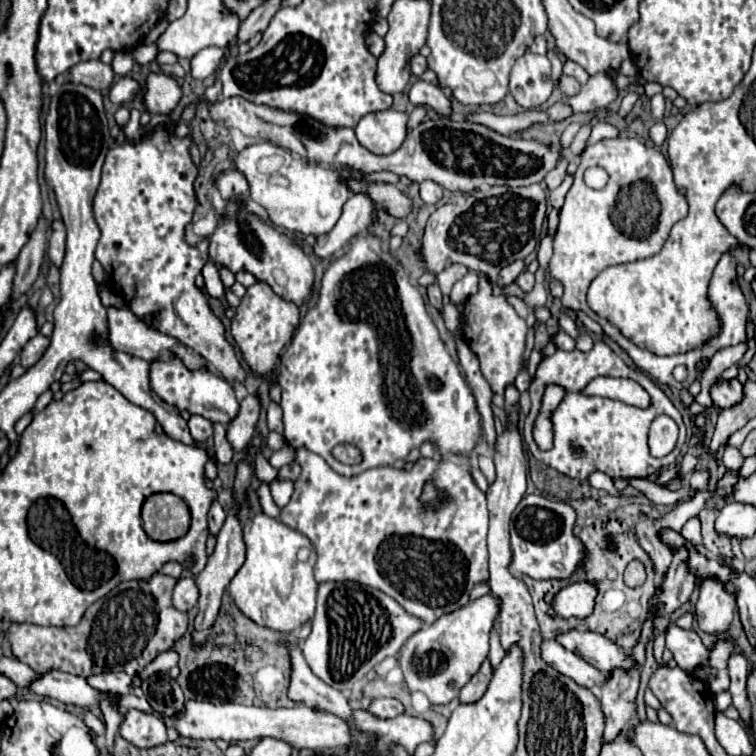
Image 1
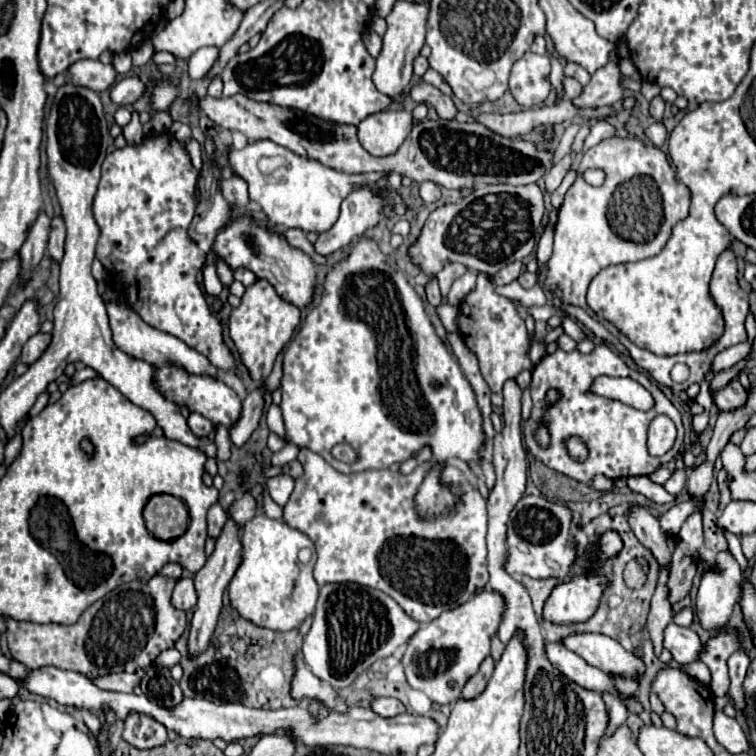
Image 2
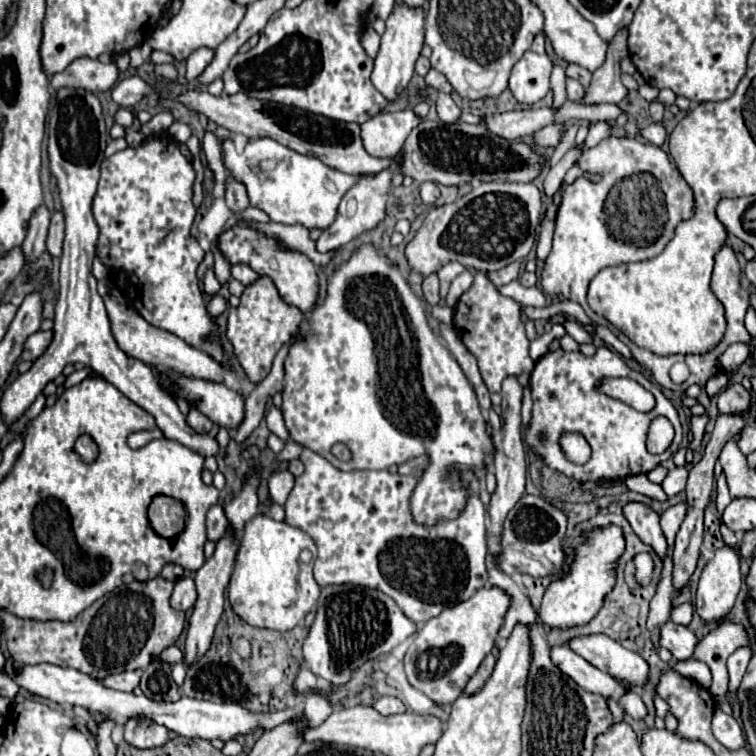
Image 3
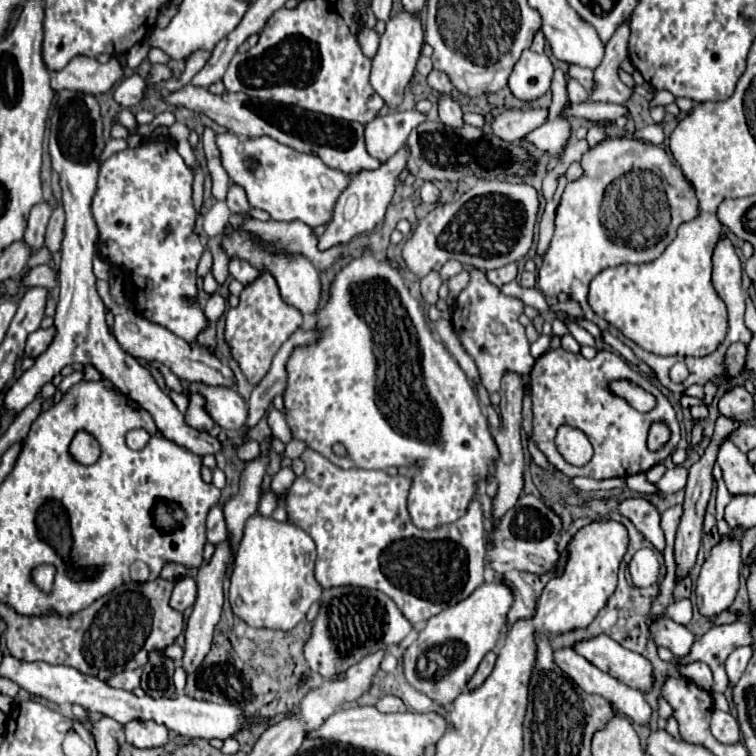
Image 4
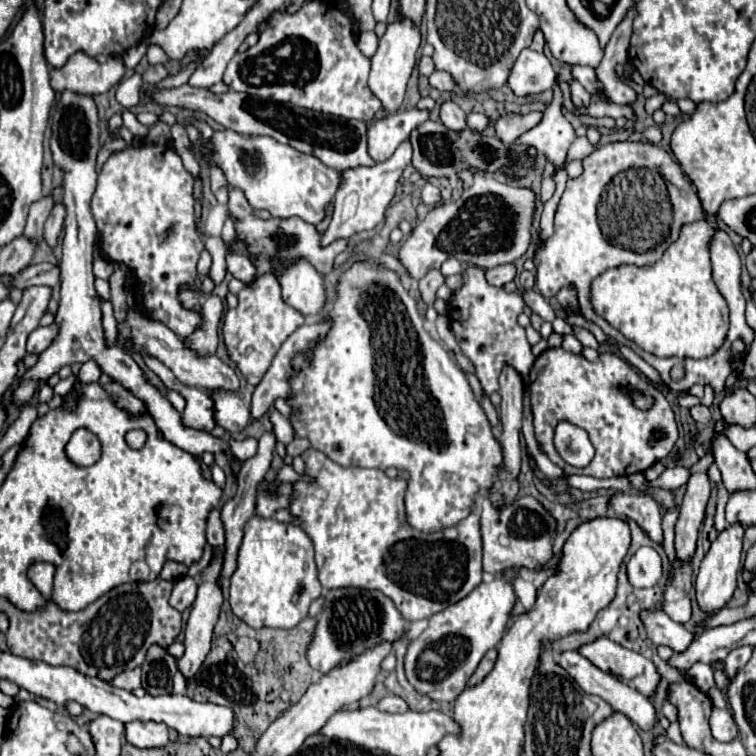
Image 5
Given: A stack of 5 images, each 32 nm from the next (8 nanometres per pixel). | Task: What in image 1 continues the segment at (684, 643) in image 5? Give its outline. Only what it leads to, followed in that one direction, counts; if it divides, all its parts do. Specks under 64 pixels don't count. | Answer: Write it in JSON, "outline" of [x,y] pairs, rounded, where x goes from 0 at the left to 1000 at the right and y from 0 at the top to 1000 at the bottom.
{"outline":[[[886,828],[881,836],[881,857],[892,865],[894,878],[915,892],[921,884],[931,889],[931,902],[942,905],[947,897],[947,884],[939,881],[939,860],[929,852],[926,841],[918,833],[902,833],[897,828]]]}

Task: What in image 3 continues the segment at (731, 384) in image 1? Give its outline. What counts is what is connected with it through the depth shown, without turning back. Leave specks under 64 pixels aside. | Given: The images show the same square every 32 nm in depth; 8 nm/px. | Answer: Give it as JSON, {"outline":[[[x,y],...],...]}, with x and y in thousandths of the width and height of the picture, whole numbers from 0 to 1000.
{"outline":[[[968,508],[950,521],[950,542],[958,548],[984,545],[989,540],[992,540],[992,519],[979,508]]]}

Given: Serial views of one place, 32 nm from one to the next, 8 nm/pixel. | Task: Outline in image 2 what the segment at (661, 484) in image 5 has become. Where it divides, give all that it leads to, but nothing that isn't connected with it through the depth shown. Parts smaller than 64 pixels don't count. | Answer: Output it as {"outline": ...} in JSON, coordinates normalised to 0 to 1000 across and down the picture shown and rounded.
{"outline":[[[903,620],[894,622],[889,630],[877,642],[886,653],[898,653],[903,649],[907,642],[909,627]]]}

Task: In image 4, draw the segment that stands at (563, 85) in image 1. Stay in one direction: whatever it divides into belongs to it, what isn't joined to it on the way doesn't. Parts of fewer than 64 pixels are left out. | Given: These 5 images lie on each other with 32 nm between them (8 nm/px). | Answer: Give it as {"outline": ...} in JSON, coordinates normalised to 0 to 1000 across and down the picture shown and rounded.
{"outline":[[[751,106],[751,132],[754,135],[775,135],[778,132],[778,122],[770,116],[770,111],[765,106]]]}

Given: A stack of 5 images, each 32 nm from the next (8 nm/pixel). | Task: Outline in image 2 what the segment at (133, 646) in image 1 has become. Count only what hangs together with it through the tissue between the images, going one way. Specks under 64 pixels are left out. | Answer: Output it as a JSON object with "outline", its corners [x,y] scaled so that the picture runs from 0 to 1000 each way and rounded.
{"outline":[[[206,759],[193,770],[167,770],[151,778],[135,794],[124,796],[95,828],[42,825],[13,817],[8,844],[16,870],[42,886],[74,881],[79,886],[111,892],[116,897],[143,889],[190,886],[214,860],[228,857],[249,828],[246,810],[233,807],[225,796],[230,772],[230,765],[214,759]]]}

